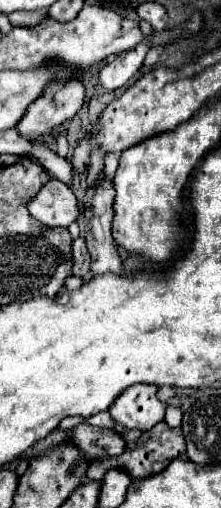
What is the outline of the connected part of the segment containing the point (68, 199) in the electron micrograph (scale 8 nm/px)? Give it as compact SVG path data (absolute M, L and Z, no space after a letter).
M50 179L36 197L26 203L30 215L46 227L68 227L78 217L76 197L70 187L58 179Z

